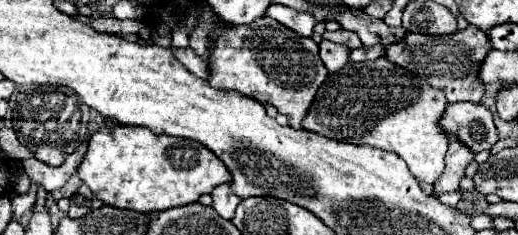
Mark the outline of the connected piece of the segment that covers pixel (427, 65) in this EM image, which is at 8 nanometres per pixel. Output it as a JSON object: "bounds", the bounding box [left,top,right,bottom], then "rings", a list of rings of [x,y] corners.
{"bounds":[387,26,491,102],"rings":[[[467,26],[463,32],[455,32],[451,36],[425,36],[425,34],[407,34],[407,40],[399,44],[387,46],[387,58],[409,72],[427,78],[427,82],[441,90],[449,102],[479,102],[485,94],[485,86],[479,82],[477,72],[479,64],[491,50],[485,32],[479,28]]]}

